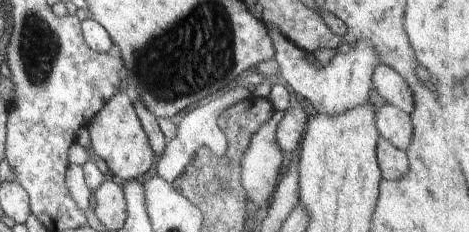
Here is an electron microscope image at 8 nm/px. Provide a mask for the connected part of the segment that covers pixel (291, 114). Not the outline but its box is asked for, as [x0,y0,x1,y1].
[276,107,310,153]

